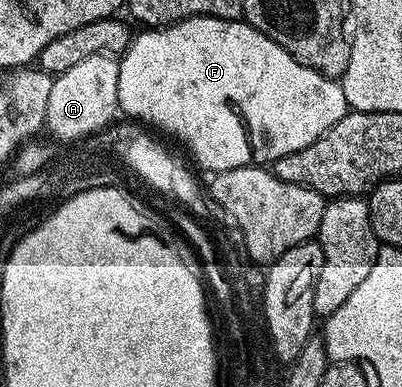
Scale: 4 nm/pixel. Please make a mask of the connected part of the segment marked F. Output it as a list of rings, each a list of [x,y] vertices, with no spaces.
[[[192,16],[186,20],[180,20],[177,24],[166,24],[164,28],[145,28],[141,33],[134,35],[129,41],[129,49],[122,52],[119,57],[119,98],[117,99],[117,107],[122,113],[126,112],[126,117],[132,118],[134,121],[140,122],[142,125],[148,126],[150,129],[158,128],[161,132],[166,132],[169,136],[174,136],[179,143],[185,144],[187,151],[193,155],[193,160],[201,168],[206,168],[209,174],[218,172],[226,172],[227,170],[235,170],[236,168],[248,168],[250,166],[269,166],[274,160],[283,158],[287,154],[295,154],[295,150],[303,150],[303,146],[311,146],[311,142],[315,142],[315,138],[319,138],[327,130],[331,130],[331,126],[335,126],[335,122],[339,122],[345,116],[347,105],[344,98],[344,92],[340,83],[332,76],[324,76],[315,70],[311,70],[307,66],[303,66],[299,62],[295,62],[295,58],[291,58],[291,54],[287,54],[287,50],[283,50],[283,46],[279,46],[271,38],[267,38],[267,34],[263,34],[257,28],[253,28],[250,24],[246,24],[244,19],[224,20],[223,18],[215,18],[214,16]]]

